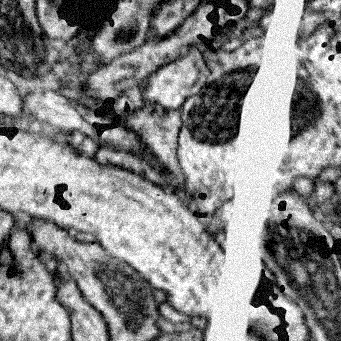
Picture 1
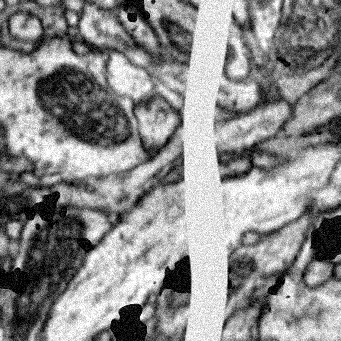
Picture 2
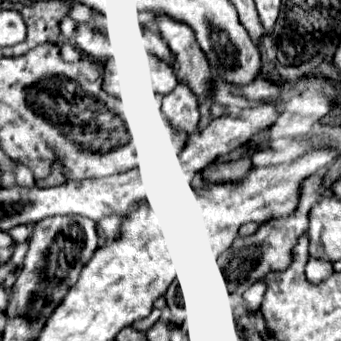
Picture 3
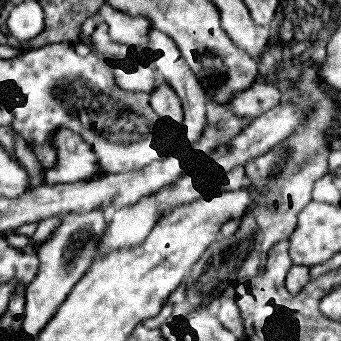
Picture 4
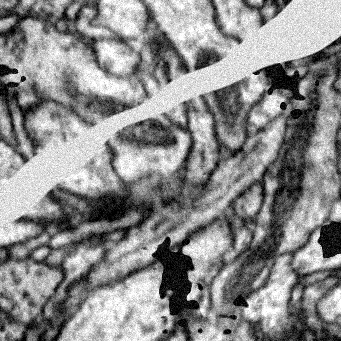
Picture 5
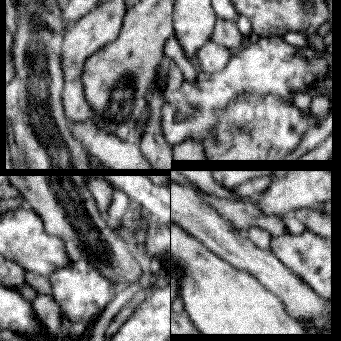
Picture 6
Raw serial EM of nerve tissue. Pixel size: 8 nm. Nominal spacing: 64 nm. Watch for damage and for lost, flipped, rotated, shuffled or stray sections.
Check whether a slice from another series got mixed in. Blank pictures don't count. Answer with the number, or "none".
none

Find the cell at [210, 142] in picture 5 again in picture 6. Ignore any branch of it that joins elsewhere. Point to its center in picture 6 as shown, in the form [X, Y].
[155, 150]

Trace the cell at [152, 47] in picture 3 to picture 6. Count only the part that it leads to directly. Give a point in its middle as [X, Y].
[225, 34]

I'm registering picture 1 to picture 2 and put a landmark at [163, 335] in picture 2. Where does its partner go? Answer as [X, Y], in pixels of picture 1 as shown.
[139, 332]

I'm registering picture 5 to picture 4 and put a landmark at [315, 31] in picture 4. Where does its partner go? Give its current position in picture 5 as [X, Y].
[330, 52]

